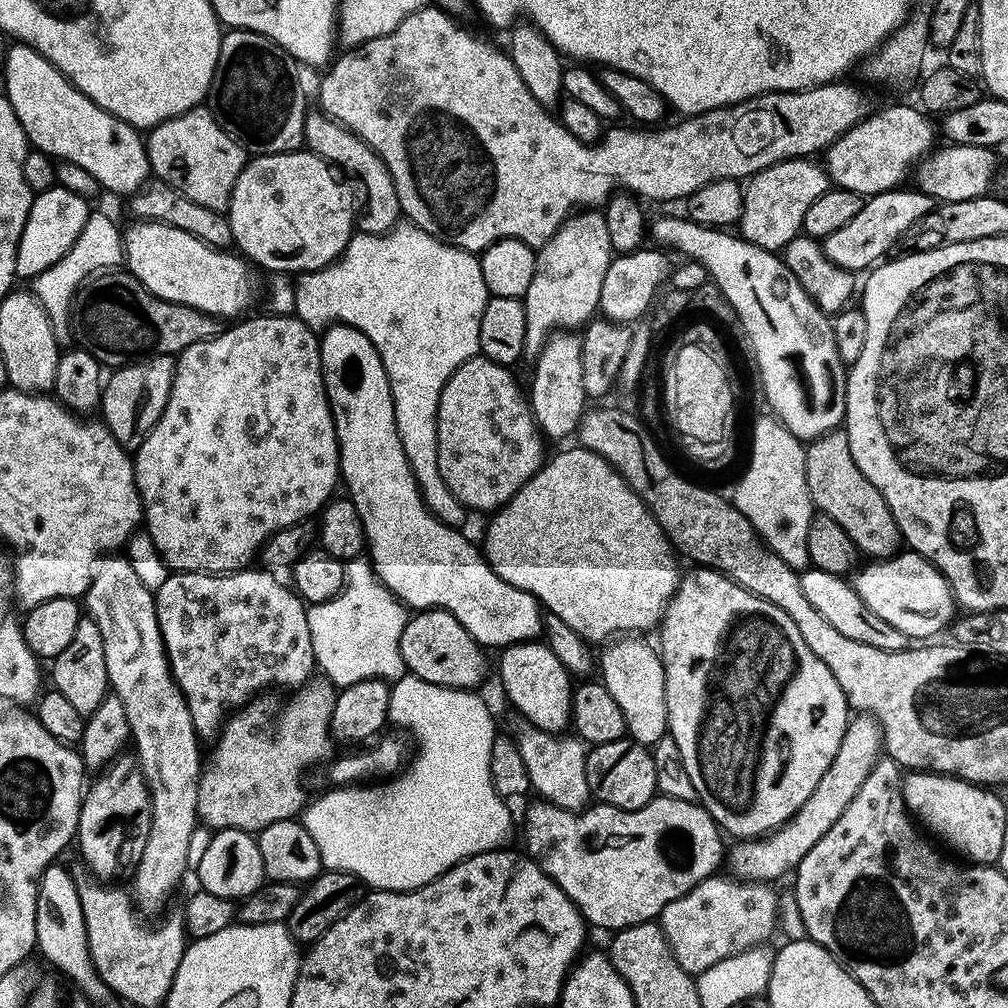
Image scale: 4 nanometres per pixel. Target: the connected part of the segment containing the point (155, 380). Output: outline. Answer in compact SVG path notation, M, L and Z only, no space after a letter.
M149 356L137 358L111 373L104 381L104 390L100 393L99 415L110 434L125 449L135 450L148 436L150 429L162 418L172 385L174 360L171 356Z

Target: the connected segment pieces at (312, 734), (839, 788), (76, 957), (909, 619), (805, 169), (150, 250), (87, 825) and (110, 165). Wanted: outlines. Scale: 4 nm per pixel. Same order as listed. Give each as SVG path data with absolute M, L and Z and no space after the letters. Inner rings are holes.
M312 678L291 693L292 696L280 708L276 721L264 698L253 698L247 704L235 709L225 719L222 731L215 737L212 761L207 761L200 774L198 806L196 814L203 827L213 830L237 828L243 832L259 834L263 828L274 822L299 817L306 807L304 800L304 771L315 764L323 765L334 756L334 739L331 718L334 714L337 689L326 678Z
M860 714L849 723L848 728L842 734L842 746L838 746L838 754L834 754L834 762L822 774L814 794L806 800L799 811L795 813L781 828L775 832L769 832L754 840L740 840L731 845L726 856L726 864L732 867L731 875L743 878L749 882L776 882L784 875L795 873L797 866L810 854L814 842L842 818L842 810L850 806L850 802L866 782L870 770L882 759L882 733L879 724L867 714Z
M51 864L40 879L34 918L36 948L65 976L63 979L75 991L81 992L93 1005L100 1006L104 999L109 999L110 993L92 961L86 934L86 918L82 910L82 898L78 898L75 875L71 871L68 873L62 864Z
M904 550L889 560L868 562L854 579L856 593L890 626L902 630L913 641L924 642L927 636L936 636L953 623L958 612L956 595L952 586L932 564L914 551ZM953 615L953 616L952 616Z
M808 158L783 160L756 173L745 185L738 230L744 239L768 251L781 251L803 229L805 214L815 198L830 187L827 171Z
M156 220L132 222L128 229L123 229L122 239L127 271L158 298L194 306L220 318L239 317L239 312L252 300L249 265L239 255L231 256L231 251L212 248L194 238L194 234L186 234L186 230Z
M121 754L95 777L96 780L87 785L84 802L80 805L80 821L76 827L78 844L80 840L80 856L84 859L83 867L93 877L104 882L116 882L119 876L135 873L138 862L142 862L142 854L146 850L146 838L150 834L152 821L152 799L148 793L148 783L140 773L140 766L132 754Z
M16 42L11 46L13 48L4 56L2 92L8 97L18 122L22 122L29 145L49 158L82 166L104 192L132 194L143 188L150 176L145 137L77 90L29 44Z

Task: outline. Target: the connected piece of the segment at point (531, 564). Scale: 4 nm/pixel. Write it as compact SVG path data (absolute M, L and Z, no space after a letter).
M583 446L575 447L551 457L489 519L483 555L504 582L530 593L589 643L653 631L679 584L674 549L649 508L609 463Z

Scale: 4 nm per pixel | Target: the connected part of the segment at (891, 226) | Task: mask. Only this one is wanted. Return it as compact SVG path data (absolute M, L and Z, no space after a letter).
M912 186L892 188L889 192L869 196L865 199L862 210L858 210L858 214L851 222L846 222L842 230L834 230L834 234L830 234L822 241L824 252L835 264L847 268L849 272L863 273L877 262L883 261L889 255L887 252L895 244L899 245L903 241L906 230L933 208L932 197Z

